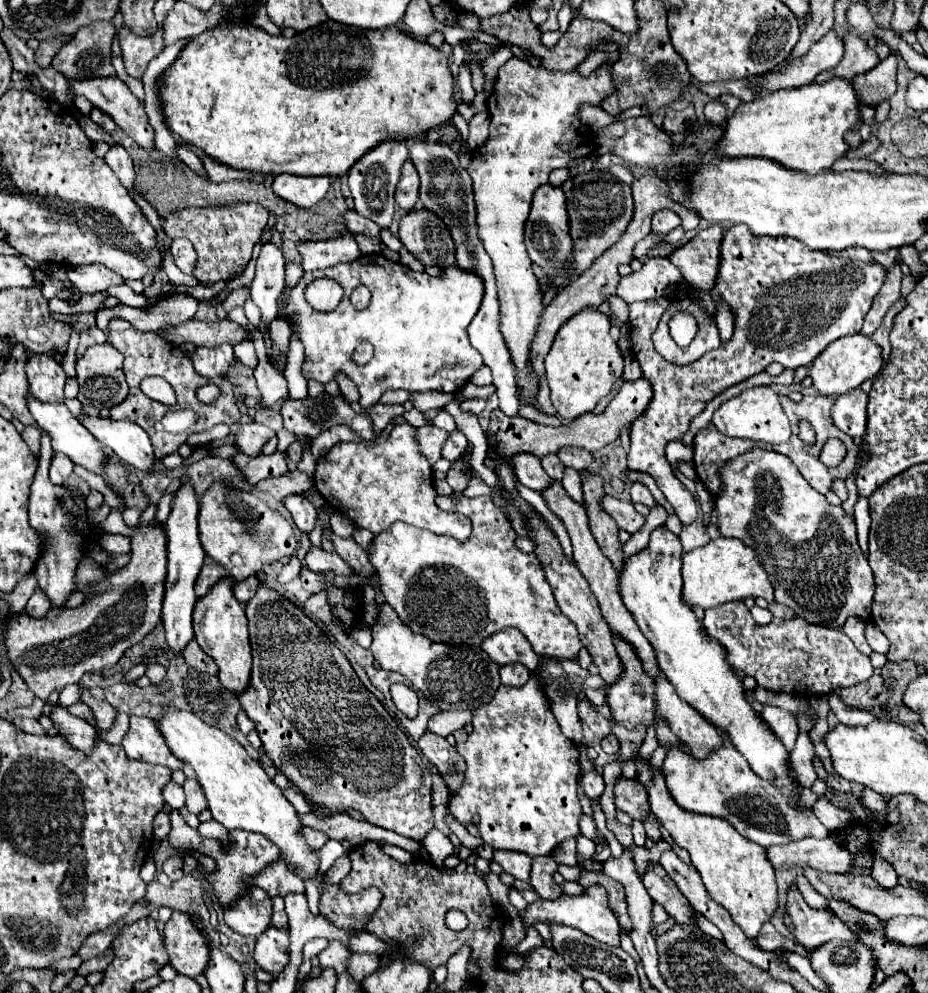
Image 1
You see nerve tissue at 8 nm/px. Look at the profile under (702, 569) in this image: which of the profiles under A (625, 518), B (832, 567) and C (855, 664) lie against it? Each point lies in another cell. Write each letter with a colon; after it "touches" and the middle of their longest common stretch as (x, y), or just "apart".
A: apart
B: touches (756, 558)
C: touches (724, 603)

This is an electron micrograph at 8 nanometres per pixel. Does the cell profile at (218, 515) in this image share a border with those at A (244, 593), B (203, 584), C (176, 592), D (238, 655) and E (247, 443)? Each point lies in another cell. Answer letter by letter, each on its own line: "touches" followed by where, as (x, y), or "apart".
A: touches (246, 577)
B: touches (222, 566)
C: touches (198, 530)
D: touches (231, 577)
E: apart

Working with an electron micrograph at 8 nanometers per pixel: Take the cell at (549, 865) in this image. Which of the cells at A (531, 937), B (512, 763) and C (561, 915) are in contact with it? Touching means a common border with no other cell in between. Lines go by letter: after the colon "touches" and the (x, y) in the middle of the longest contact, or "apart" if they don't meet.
A: apart
B: touches (542, 855)
C: touches (551, 899)

